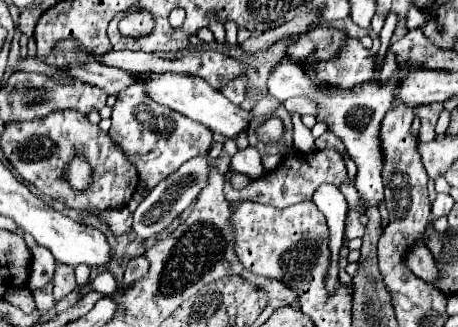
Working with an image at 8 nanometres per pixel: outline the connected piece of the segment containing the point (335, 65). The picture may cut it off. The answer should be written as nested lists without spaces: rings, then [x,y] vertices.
[[[347,37],[345,39],[345,51],[341,51],[341,55],[333,57],[333,59],[327,59],[327,61],[295,61],[295,59],[289,59],[297,65],[301,63],[307,63],[315,69],[315,77],[323,83],[329,83],[333,87],[353,87],[357,83],[363,83],[363,81],[371,81],[371,79],[377,79],[379,73],[373,71],[373,59],[369,49],[363,49],[359,39],[353,39],[353,37]]]

